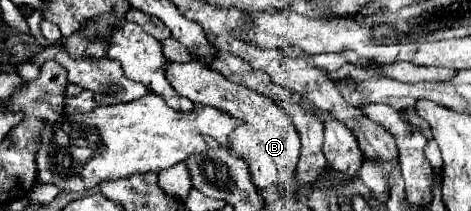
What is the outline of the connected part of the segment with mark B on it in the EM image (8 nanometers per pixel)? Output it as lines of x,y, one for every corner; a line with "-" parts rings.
167,62
167,78
177,94
189,98
197,106
213,106
243,122
243,126
239,126
237,132
229,136
229,144
231,150
243,156
245,164
249,166
251,182
255,188
281,186
285,188
285,194
293,192
299,160
299,134
283,108
253,90
245,90
245,86
237,86
213,68
203,66
201,62

